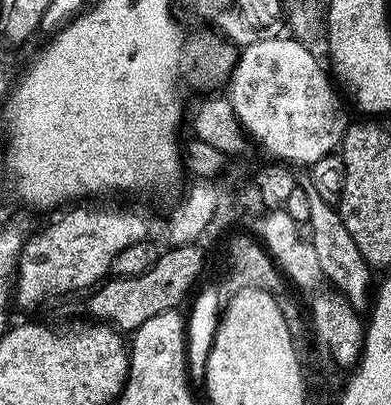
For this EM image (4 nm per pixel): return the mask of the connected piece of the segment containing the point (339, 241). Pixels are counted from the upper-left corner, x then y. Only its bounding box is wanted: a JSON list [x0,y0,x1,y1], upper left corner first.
[307,189,373,312]

